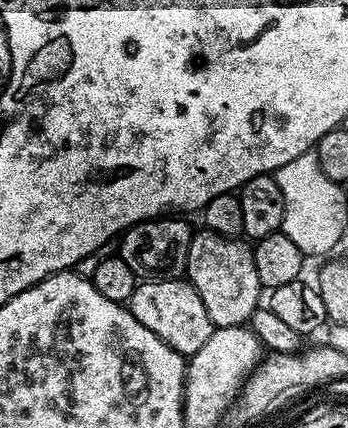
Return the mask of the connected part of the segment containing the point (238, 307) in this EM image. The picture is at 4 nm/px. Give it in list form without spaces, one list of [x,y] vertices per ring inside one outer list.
[[[206,228],[194,232],[184,276],[203,299],[211,323],[218,329],[252,322],[253,312],[262,304],[263,290],[259,271],[255,271],[253,250],[250,242],[241,237],[224,237]]]

